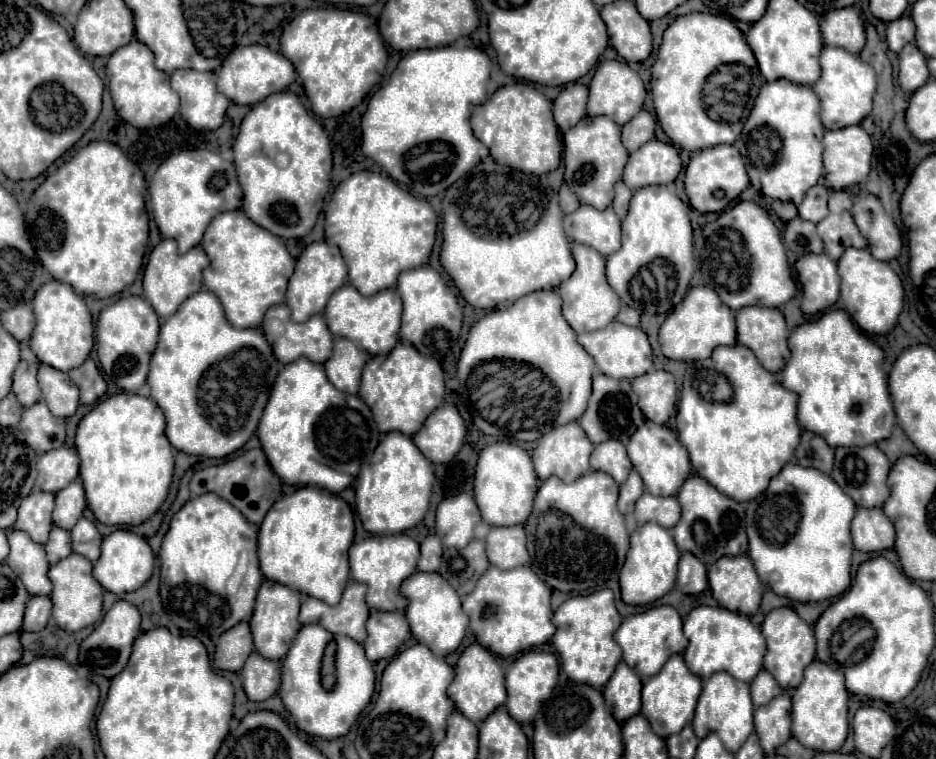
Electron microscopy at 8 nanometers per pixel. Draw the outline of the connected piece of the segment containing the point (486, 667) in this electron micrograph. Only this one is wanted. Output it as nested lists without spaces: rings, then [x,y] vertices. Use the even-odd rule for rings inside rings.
[[[472,643],[462,651],[454,671],[456,675],[448,687],[448,697],[454,701],[456,709],[462,711],[470,721],[480,723],[484,721],[484,717],[488,717],[488,713],[492,713],[492,709],[498,709],[500,705],[504,705],[506,693],[504,693],[502,667],[498,659],[488,649],[484,649],[480,643]]]

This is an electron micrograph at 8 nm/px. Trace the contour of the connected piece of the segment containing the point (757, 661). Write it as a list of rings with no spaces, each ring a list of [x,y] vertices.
[[[694,607],[684,621],[684,635],[690,645],[684,651],[684,661],[692,673],[706,679],[716,671],[726,671],[738,681],[752,681],[762,669],[762,657],[766,653],[766,641],[758,627],[748,617],[732,613],[724,607]]]

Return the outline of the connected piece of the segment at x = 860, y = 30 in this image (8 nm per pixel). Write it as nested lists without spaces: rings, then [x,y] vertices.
[[[854,7],[828,11],[820,19],[820,31],[826,45],[836,45],[850,53],[860,53],[866,43],[864,23]]]

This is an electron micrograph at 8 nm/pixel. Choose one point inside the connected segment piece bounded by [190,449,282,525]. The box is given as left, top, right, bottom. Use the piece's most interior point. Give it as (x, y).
(247, 482)

